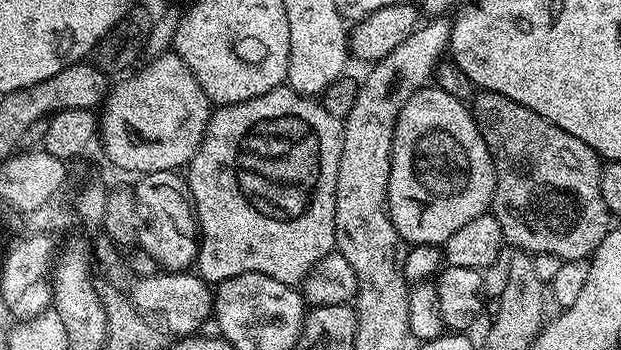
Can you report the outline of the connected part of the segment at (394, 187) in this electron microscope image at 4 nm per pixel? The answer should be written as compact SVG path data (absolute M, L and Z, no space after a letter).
M426 87L415 91L415 95L411 95L411 99L407 99L407 103L403 103L403 111L399 111L399 119L395 123L393 132L393 154L391 155L391 175L389 176L389 214L399 231L402 242L408 243L410 246L444 246L445 241L451 239L451 235L455 235L455 231L459 231L459 227L464 227L466 223L471 223L471 219L479 219L479 215L490 212L497 186L497 172L493 166L493 156L483 135L479 135L479 127L475 123L470 106L466 102L464 105L455 94L448 93L445 89L433 88Z

